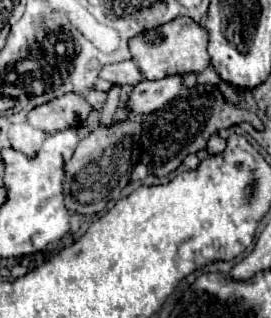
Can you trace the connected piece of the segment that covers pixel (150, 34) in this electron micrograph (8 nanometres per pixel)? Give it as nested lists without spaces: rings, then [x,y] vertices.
[[[177,16],[167,24],[137,34],[129,40],[129,50],[147,80],[161,80],[173,74],[201,72],[211,60],[207,54],[207,30],[193,22],[189,16]]]

